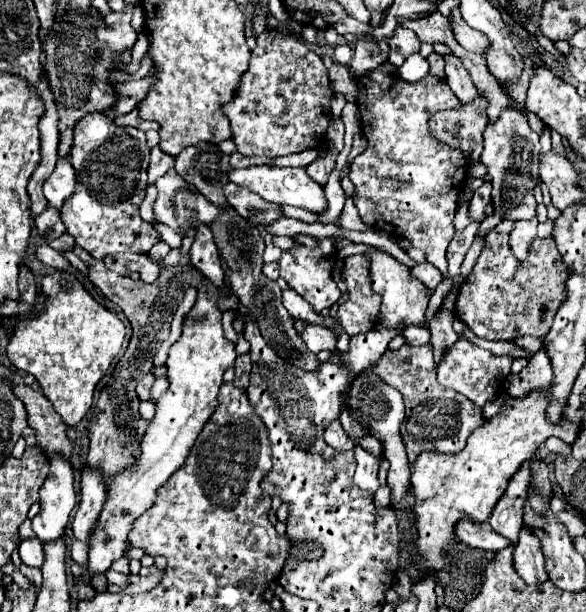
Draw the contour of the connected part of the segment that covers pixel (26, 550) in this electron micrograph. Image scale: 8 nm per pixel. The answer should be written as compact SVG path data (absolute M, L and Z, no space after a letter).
M26 538L20 544L20 558L28 566L42 566L44 564L44 550L38 538Z

